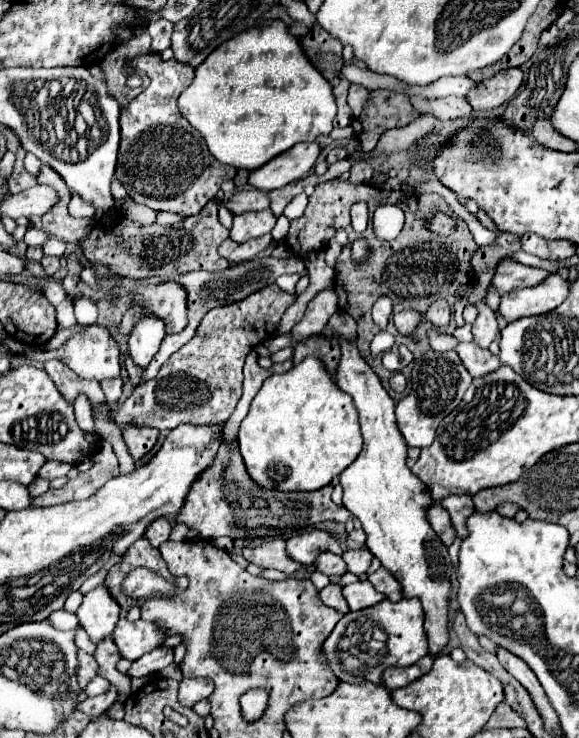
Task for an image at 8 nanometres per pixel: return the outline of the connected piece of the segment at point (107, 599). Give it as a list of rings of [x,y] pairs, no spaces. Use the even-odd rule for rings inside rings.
[[[103,582],[83,596],[83,602],[75,614],[79,618],[79,626],[83,626],[89,638],[97,644],[105,636],[113,634],[119,620],[119,604]]]

